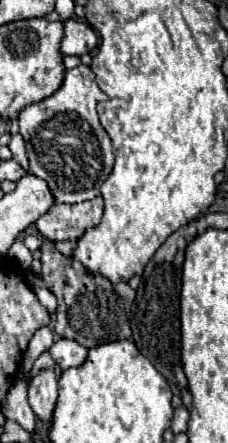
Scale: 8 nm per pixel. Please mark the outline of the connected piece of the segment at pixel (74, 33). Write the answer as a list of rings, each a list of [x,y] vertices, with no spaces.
[[[68,19],[64,21],[64,31],[66,31],[66,37],[62,41],[64,55],[84,55],[98,43],[94,29],[84,21]]]

